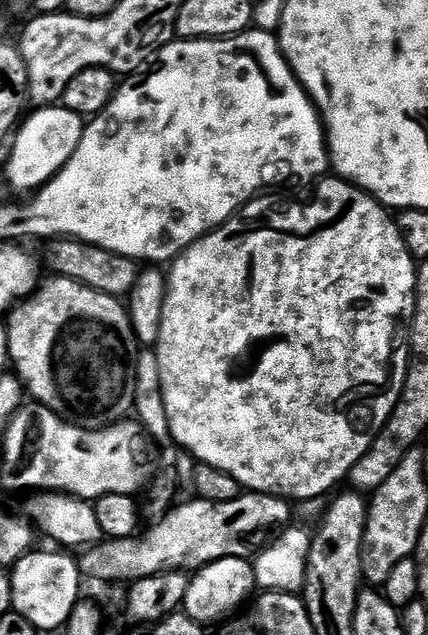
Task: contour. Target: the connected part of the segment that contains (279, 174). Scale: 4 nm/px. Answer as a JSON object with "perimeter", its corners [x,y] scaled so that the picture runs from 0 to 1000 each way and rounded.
{"perimeter":[[[586,43],[547,58],[502,58],[498,65],[404,63],[367,72],[355,88],[341,93],[353,96],[334,94],[320,104],[322,115],[306,113],[294,118],[306,121],[283,123],[285,135],[269,143],[266,154],[248,165],[248,173],[220,192],[210,191],[199,198],[185,230],[157,254],[164,260],[164,376],[222,386],[271,402],[306,405],[325,414],[404,413],[442,386],[465,380],[479,367],[512,361],[565,324],[614,301],[629,299],[621,298],[629,291],[706,291],[713,285],[734,283],[741,287],[764,277],[773,265],[757,192],[736,172],[734,161],[678,110],[678,101],[638,50]]]}

